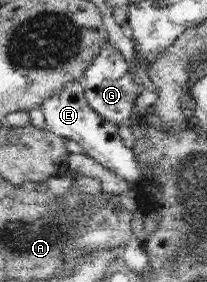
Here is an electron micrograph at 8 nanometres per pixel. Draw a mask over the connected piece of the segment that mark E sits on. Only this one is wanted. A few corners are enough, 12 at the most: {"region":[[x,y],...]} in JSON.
{"region":[[79,80],[40,106],[46,130],[139,187],[143,169]]}

